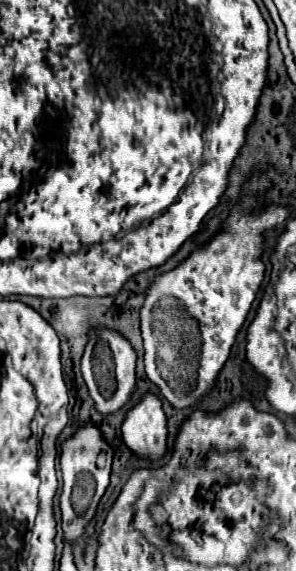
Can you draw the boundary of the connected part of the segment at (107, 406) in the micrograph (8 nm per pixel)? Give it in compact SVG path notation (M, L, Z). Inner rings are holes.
M97 326L99 336L109 342L113 358L115 358L115 374L117 374L117 390L113 392L111 398L103 398L101 394L91 390L91 398L95 402L95 408L109 416L115 410L119 410L131 396L133 388L135 388L135 350L131 348L129 340L125 340L123 336L119 336L119 332L111 330L111 328L99 328Z

